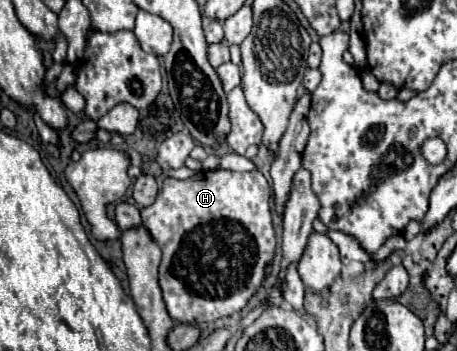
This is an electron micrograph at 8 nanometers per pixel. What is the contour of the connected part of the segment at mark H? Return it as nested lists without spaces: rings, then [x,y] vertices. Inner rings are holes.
[[[204,171],[202,175],[178,181],[164,179],[162,193],[150,207],[142,209],[142,223],[152,239],[162,249],[160,263],[160,287],[168,313],[180,323],[216,321],[220,317],[242,311],[248,299],[258,291],[264,281],[264,267],[274,261],[276,237],[270,211],[270,185],[260,171],[236,173],[236,171]],[[212,223],[232,223],[236,227],[206,227]]]

